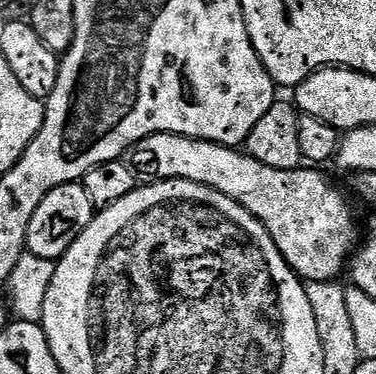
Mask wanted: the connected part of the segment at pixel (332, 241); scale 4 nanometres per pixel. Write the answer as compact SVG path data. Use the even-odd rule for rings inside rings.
M158 133L141 139L127 150L125 160L140 178L201 183L221 191L221 195L248 209L263 224L265 231L269 231L277 251L281 251L291 270L304 282L342 278L349 258L356 252L360 237L351 201L318 168L277 171L265 167L265 163L257 163L257 159L248 157L238 148L172 133Z

